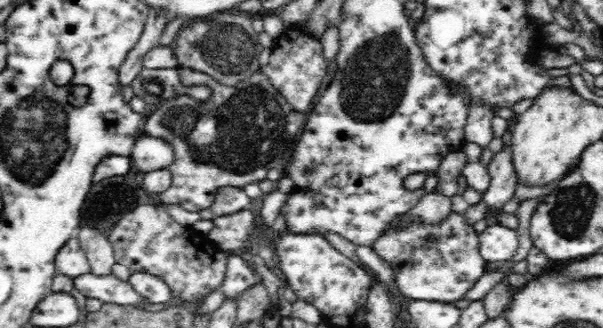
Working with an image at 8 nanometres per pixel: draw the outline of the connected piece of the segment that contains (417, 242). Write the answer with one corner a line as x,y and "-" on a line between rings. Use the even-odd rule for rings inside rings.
448,210
444,217
435,222
428,222
420,214
407,211
398,214
379,231
379,234
369,243
370,251
380,257
394,273
392,281
400,295
407,298
438,300
450,302
461,299
462,294
478,280
486,270
487,262
479,255
479,235
476,227
468,220
468,216
458,211

